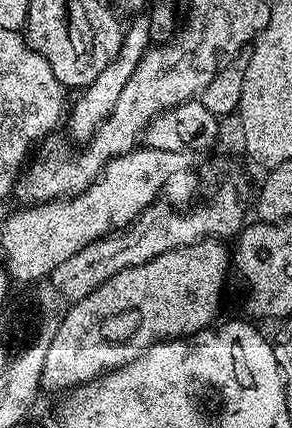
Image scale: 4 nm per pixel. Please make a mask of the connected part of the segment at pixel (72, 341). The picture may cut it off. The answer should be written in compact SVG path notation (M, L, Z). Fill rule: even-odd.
M216 239L172 248L147 262L115 274L94 292L87 294L87 298L72 301L64 309L62 325L51 342L43 365L40 387L45 392L68 393L80 384L92 384L102 374L138 360L152 344L170 338L188 338L197 332L206 331L218 319L216 316L221 308L221 295L225 292L225 279L229 272L231 276L231 252L225 247L222 241Z

